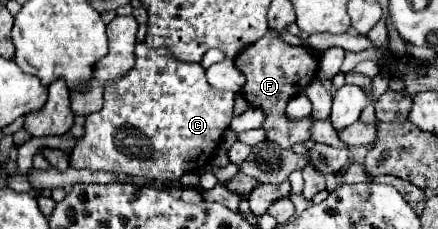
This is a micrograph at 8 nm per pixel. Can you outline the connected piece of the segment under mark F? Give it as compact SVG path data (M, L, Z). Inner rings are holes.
M266 34L256 44L244 48L244 52L240 52L240 56L234 58L234 62L236 62L236 68L240 68L240 72L246 76L246 84L242 88L244 98L248 100L248 104L258 106L266 112L266 120L262 126L268 130L268 140L274 140L282 148L290 148L292 144L310 140L312 118L286 120L284 110L286 110L286 102L292 96L302 94L306 90L306 86L314 80L316 70L318 70L316 52L302 48L302 46L290 46L284 40L278 40L270 34Z

